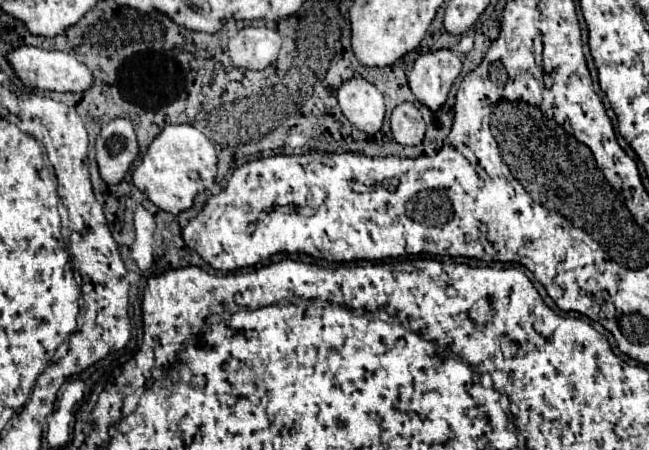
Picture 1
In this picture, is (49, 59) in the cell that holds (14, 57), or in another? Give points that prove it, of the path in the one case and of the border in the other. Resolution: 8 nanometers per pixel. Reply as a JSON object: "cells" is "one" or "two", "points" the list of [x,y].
{"cells":"one","points":[[25,64]]}

